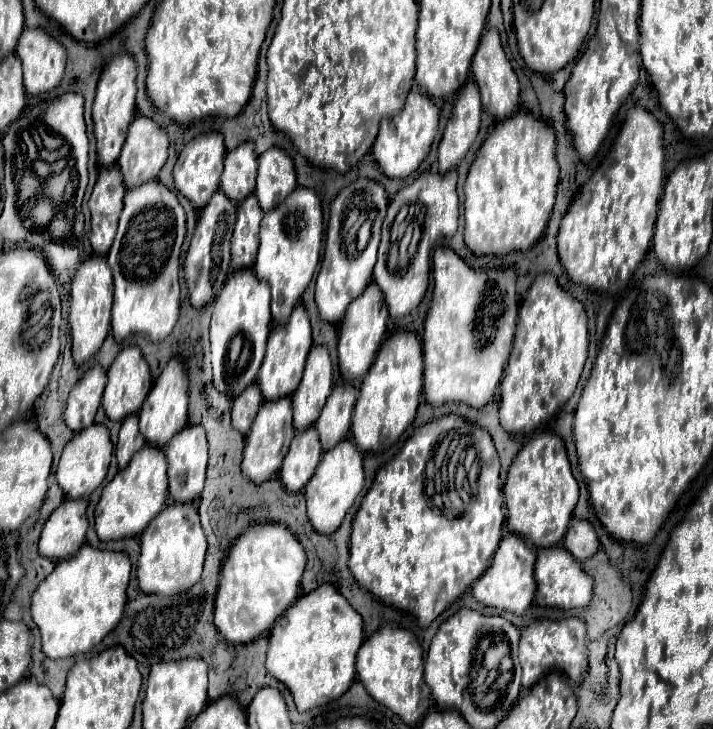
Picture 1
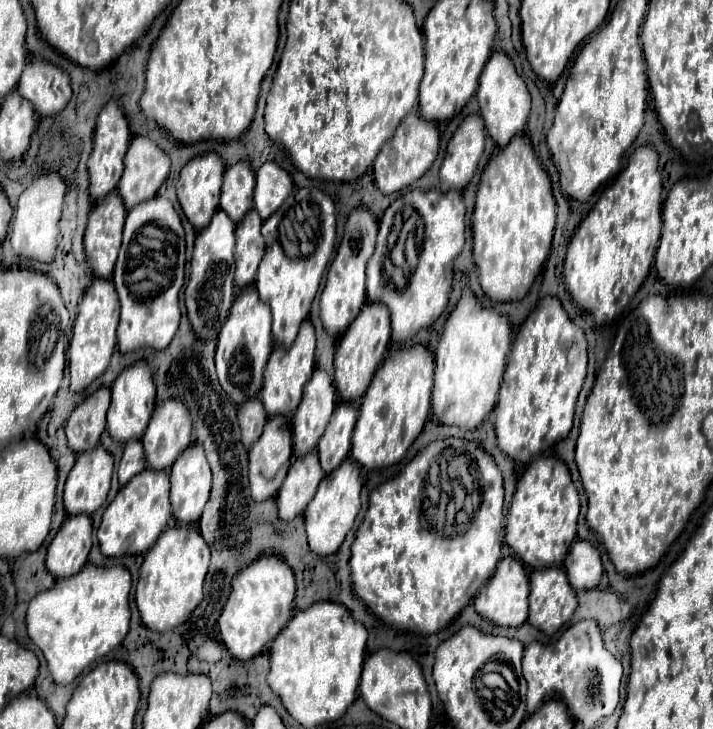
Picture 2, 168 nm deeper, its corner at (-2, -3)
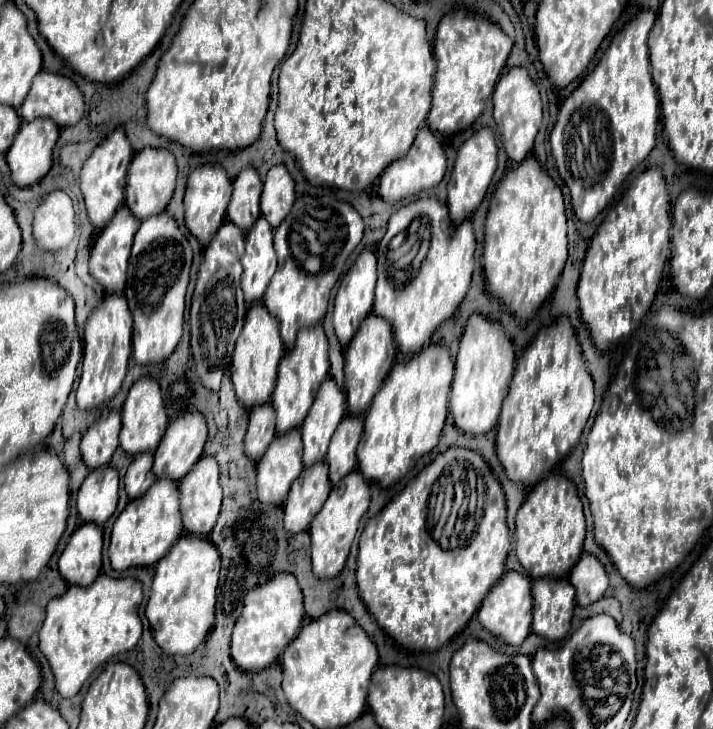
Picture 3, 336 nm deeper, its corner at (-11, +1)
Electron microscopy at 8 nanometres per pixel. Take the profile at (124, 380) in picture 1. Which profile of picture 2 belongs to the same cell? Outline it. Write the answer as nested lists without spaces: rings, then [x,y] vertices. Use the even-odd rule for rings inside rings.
[[[145,359],[135,361],[125,367],[111,385],[111,407],[107,411],[107,429],[113,439],[125,443],[127,439],[141,439],[143,431],[155,409],[155,385],[149,373],[149,363]]]

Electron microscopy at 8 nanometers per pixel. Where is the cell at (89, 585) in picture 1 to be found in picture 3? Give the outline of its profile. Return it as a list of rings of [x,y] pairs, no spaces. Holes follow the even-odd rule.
[[[100,575],[88,591],[84,591],[84,587],[68,587],[62,597],[48,603],[38,647],[50,663],[56,679],[56,691],[62,697],[74,697],[100,665],[110,657],[136,647],[142,635],[142,623],[138,617],[140,601],[142,585],[136,579],[112,579],[108,575]]]

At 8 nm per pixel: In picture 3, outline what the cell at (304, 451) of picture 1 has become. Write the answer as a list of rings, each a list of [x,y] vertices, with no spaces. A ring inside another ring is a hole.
[[[316,463],[312,467],[306,467],[296,483],[292,485],[292,491],[288,493],[286,505],[284,505],[284,527],[290,533],[308,531],[314,515],[322,509],[330,495],[332,485],[328,483],[328,465]]]

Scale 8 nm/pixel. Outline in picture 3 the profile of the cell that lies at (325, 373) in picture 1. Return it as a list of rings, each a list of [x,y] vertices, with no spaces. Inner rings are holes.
[[[334,379],[324,381],[314,399],[312,411],[308,413],[308,419],[304,419],[304,423],[300,427],[306,467],[326,461],[328,443],[330,443],[336,427],[344,419],[344,415],[346,415],[344,393],[338,389]]]

